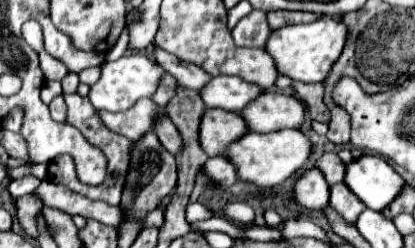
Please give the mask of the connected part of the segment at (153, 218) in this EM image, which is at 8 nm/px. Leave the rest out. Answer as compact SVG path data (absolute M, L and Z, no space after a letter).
M156 207L156 209L152 209L150 213L144 215L144 225L142 227L148 227L148 225L152 225L160 231L160 225L164 225L164 211L160 207Z

